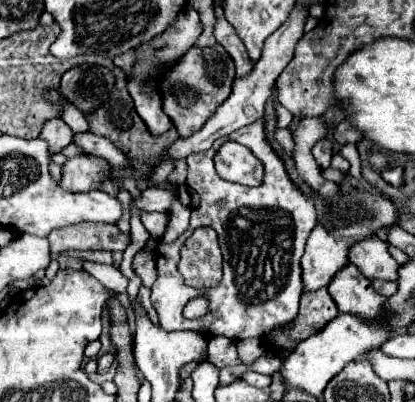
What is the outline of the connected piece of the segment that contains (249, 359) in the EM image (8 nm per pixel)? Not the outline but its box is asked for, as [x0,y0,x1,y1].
[236,338,264,366]

